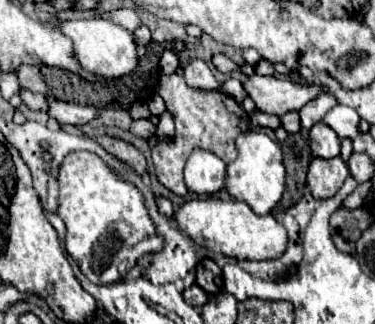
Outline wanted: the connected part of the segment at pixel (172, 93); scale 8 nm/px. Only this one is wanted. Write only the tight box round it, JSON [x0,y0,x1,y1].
[152,74,248,196]

